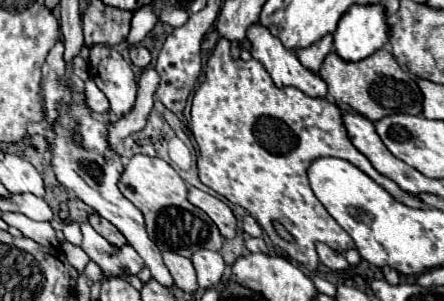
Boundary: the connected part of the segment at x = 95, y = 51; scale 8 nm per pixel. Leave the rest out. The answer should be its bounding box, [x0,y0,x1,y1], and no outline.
[89,46,137,114]

